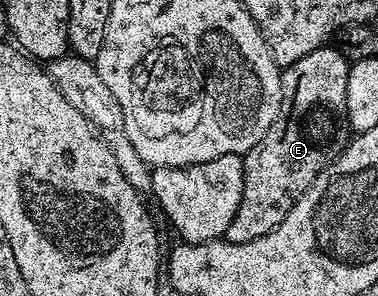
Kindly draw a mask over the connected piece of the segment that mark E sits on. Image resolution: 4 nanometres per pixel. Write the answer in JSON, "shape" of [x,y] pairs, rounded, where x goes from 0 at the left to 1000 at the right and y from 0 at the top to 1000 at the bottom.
{"shape":[[[860,149],[743,247],[741,375],[704,459],[643,524],[640,689],[630,689],[630,716],[619,716],[590,814],[661,824],[661,811],[683,811],[683,797],[735,770],[841,581],[889,537],[905,503],[899,426],[905,439],[923,220],[897,169]]]}

